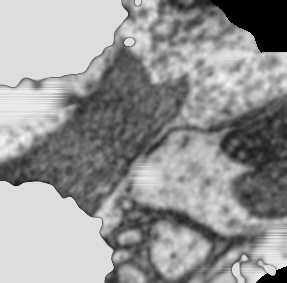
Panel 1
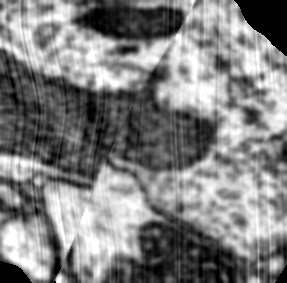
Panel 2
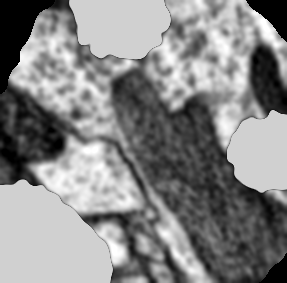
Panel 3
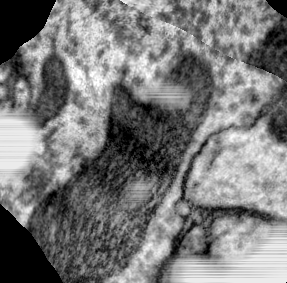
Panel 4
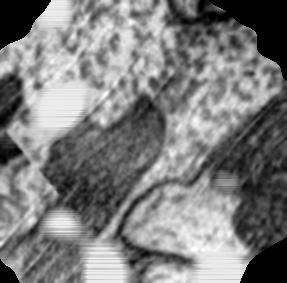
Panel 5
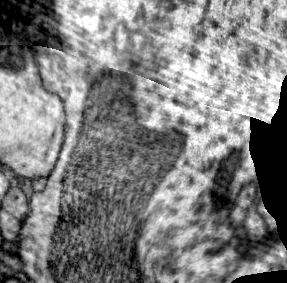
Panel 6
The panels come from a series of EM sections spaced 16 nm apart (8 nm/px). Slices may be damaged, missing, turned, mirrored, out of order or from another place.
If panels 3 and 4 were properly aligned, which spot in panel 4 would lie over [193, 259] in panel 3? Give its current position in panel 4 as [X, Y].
[144, 250]

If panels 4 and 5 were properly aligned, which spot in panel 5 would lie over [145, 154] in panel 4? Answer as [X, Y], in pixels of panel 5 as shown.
[90, 179]

